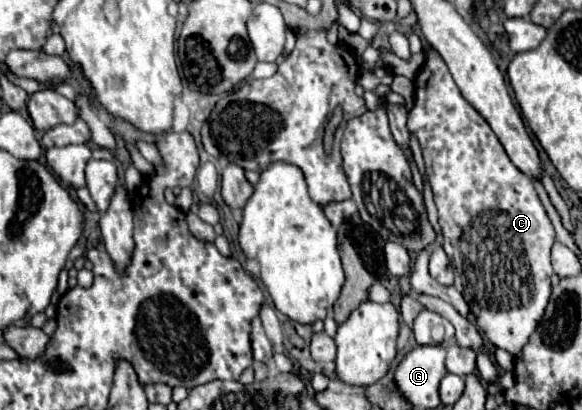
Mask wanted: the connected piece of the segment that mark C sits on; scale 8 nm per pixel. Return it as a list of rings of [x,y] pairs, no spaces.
[[[427,48],[425,54],[427,54],[425,64],[423,64],[421,72],[415,78],[415,106],[409,112],[407,128],[417,134],[421,150],[423,150],[423,160],[425,160],[429,182],[433,186],[433,198],[435,198],[435,206],[437,206],[437,214],[439,214],[439,226],[441,226],[441,234],[443,234],[443,248],[447,248],[449,260],[453,262],[453,268],[455,268],[455,286],[463,294],[465,302],[469,304],[469,310],[475,316],[475,324],[479,326],[479,330],[485,332],[485,336],[489,338],[491,344],[495,344],[497,348],[507,350],[511,356],[517,356],[521,352],[523,344],[529,340],[529,336],[537,328],[537,324],[539,324],[539,320],[541,320],[541,316],[545,312],[545,306],[549,302],[549,296],[551,296],[551,274],[553,274],[553,268],[551,268],[549,252],[551,252],[551,246],[555,242],[555,230],[553,230],[553,224],[551,224],[551,220],[549,220],[549,216],[547,216],[547,212],[545,212],[545,208],[543,208],[543,204],[541,204],[541,200],[539,200],[539,196],[537,196],[537,192],[533,188],[531,178],[527,174],[523,174],[509,160],[509,156],[505,154],[499,138],[495,136],[495,132],[487,124],[487,120],[461,96],[461,92],[459,92],[457,84],[453,82],[451,72],[449,72],[447,64],[443,62],[443,58],[433,48]]]

